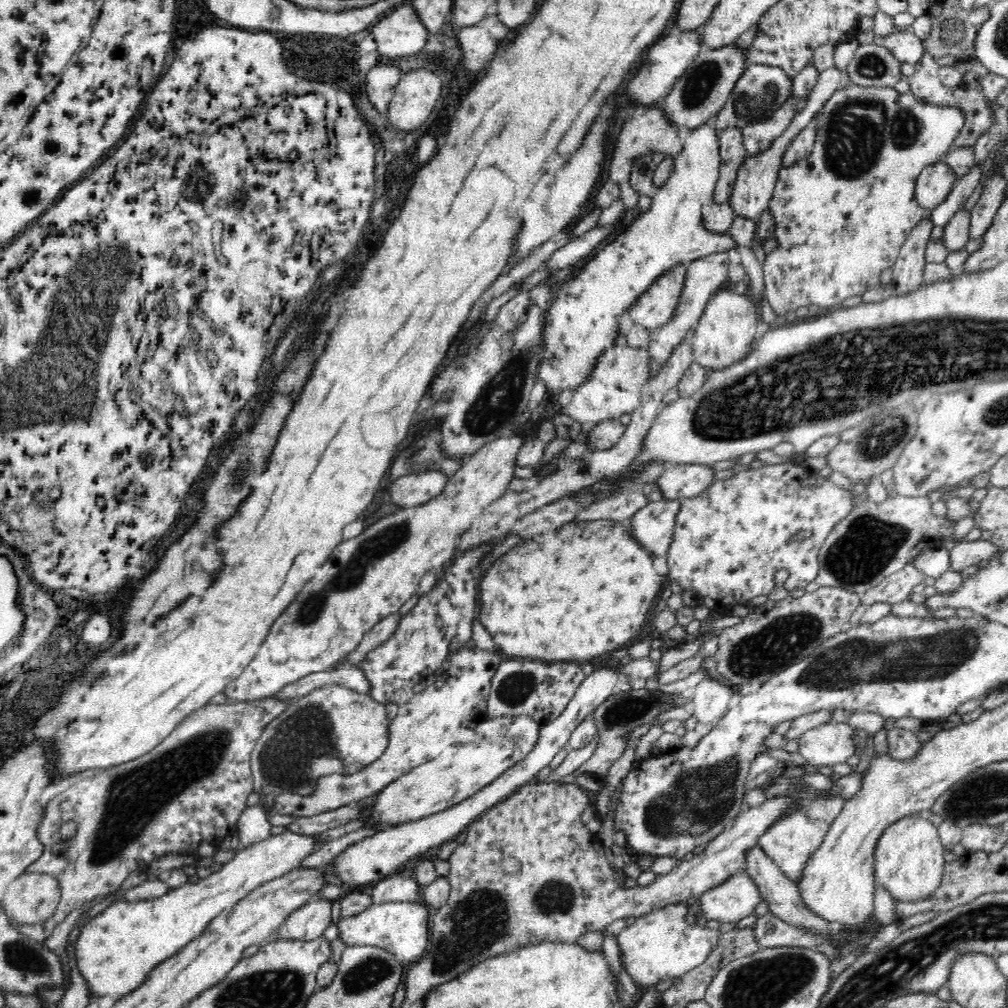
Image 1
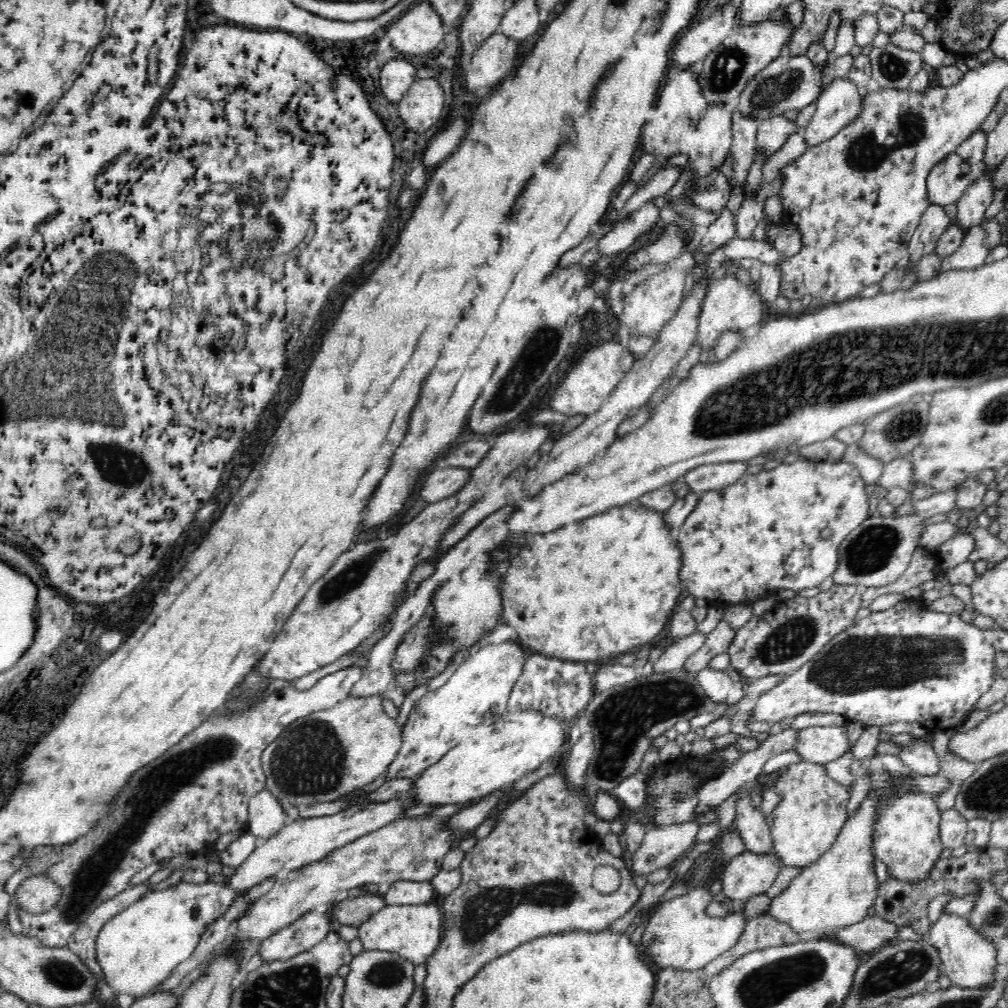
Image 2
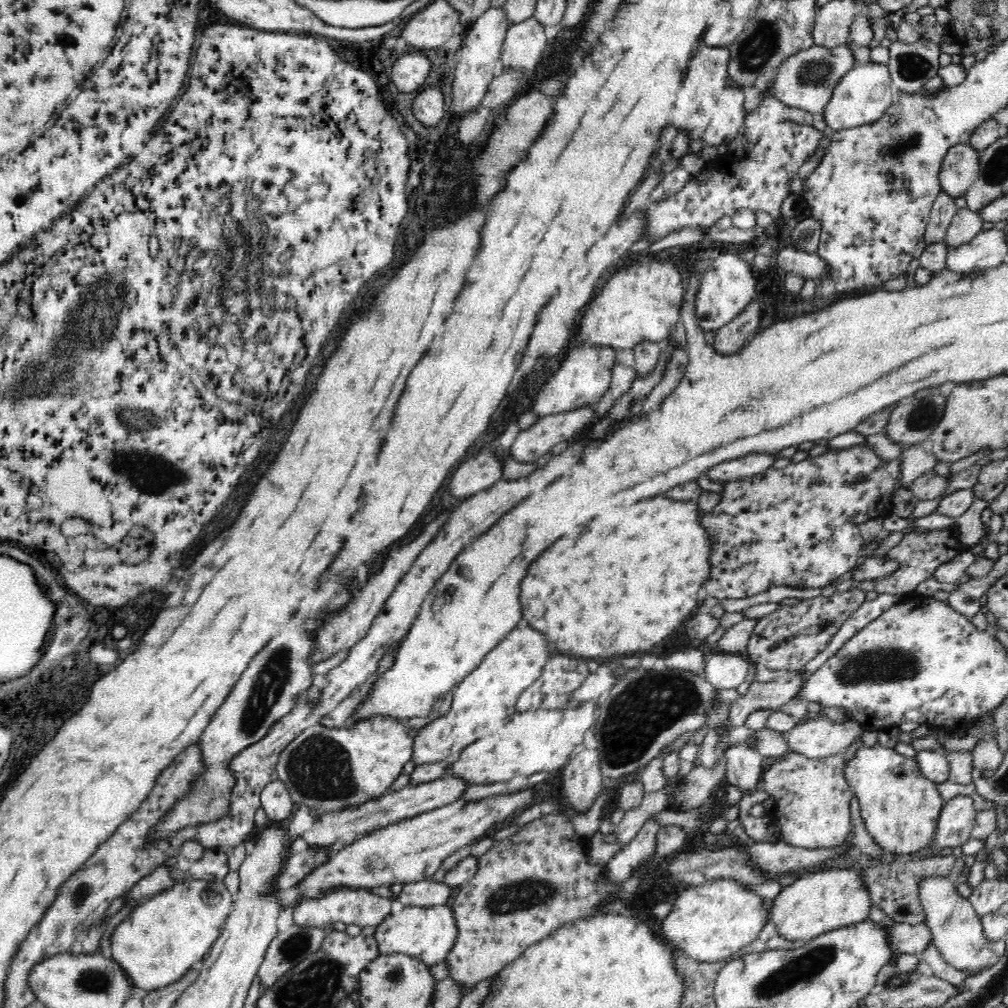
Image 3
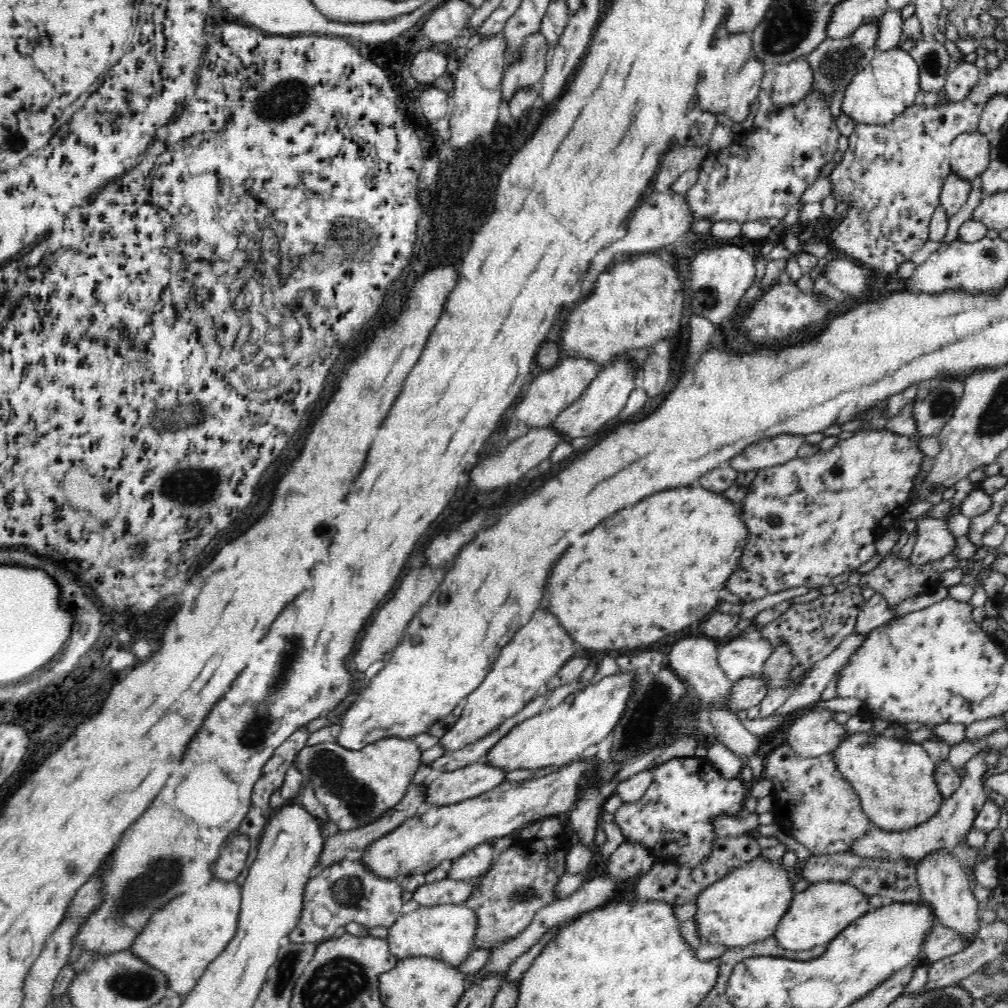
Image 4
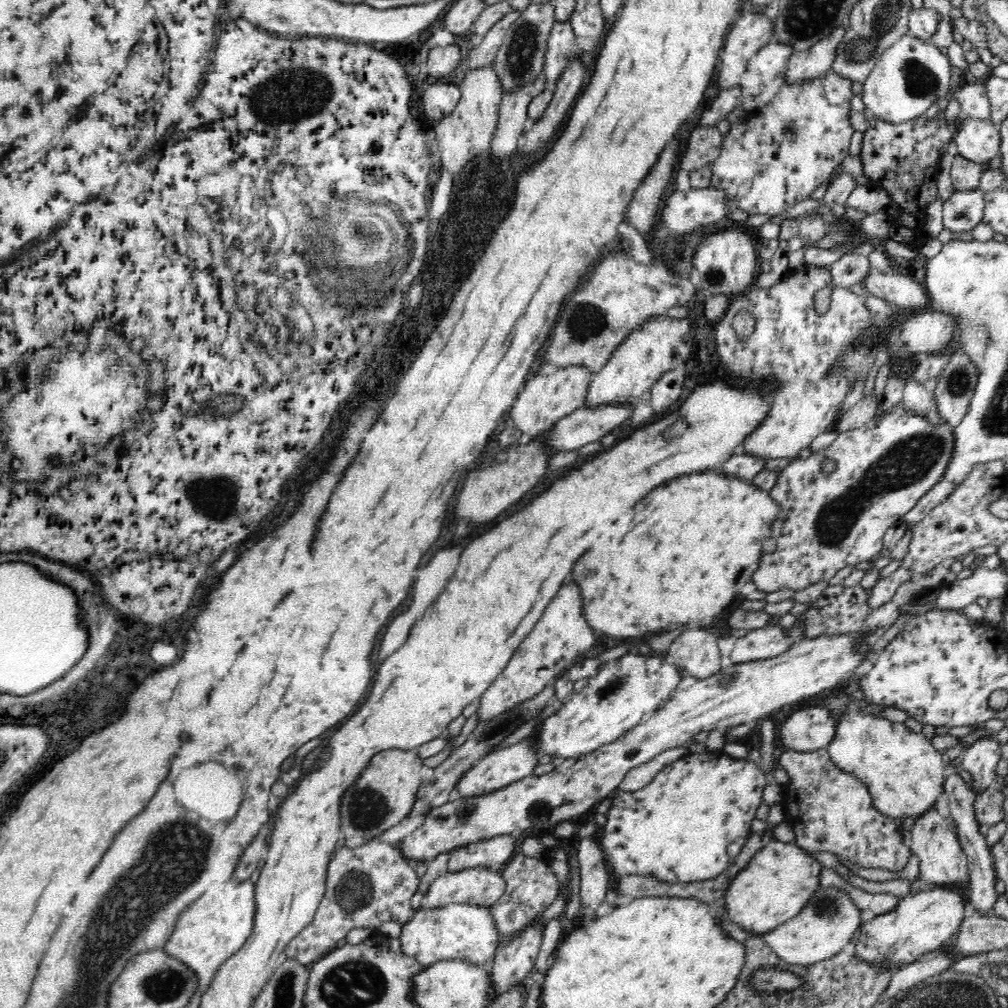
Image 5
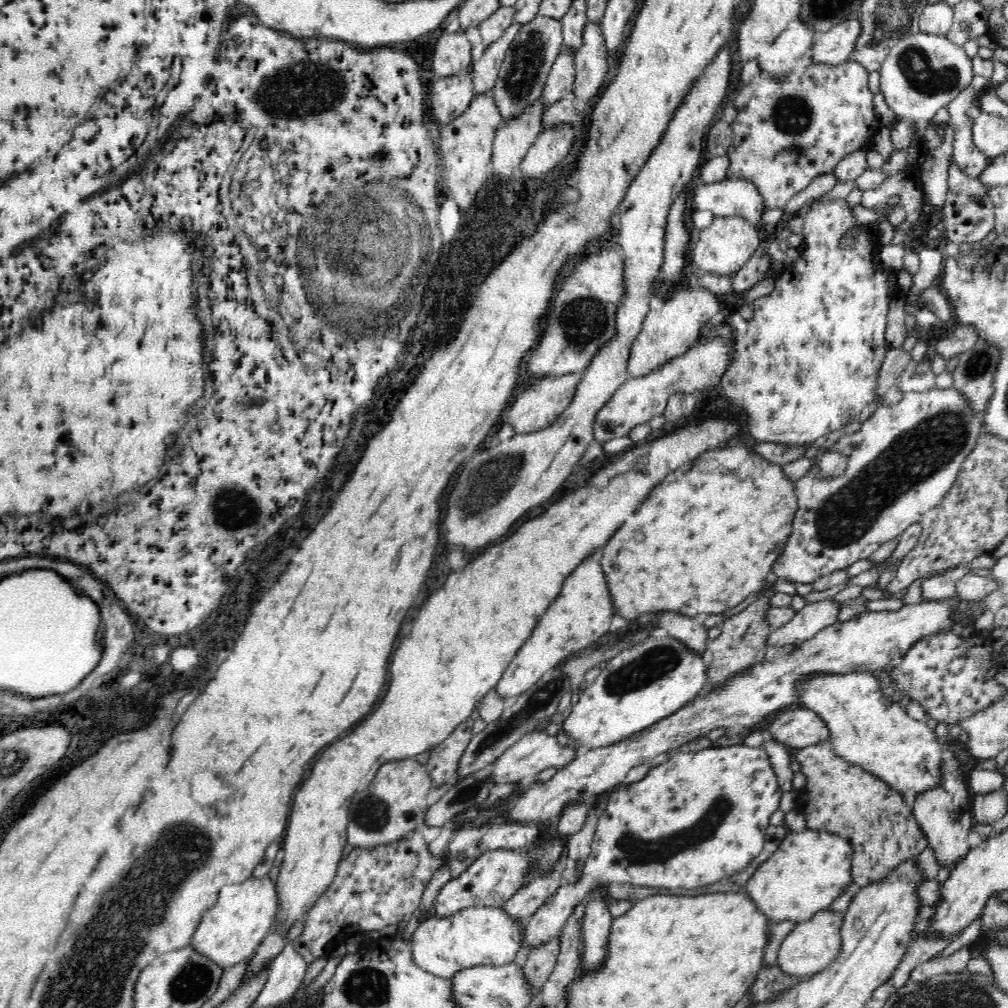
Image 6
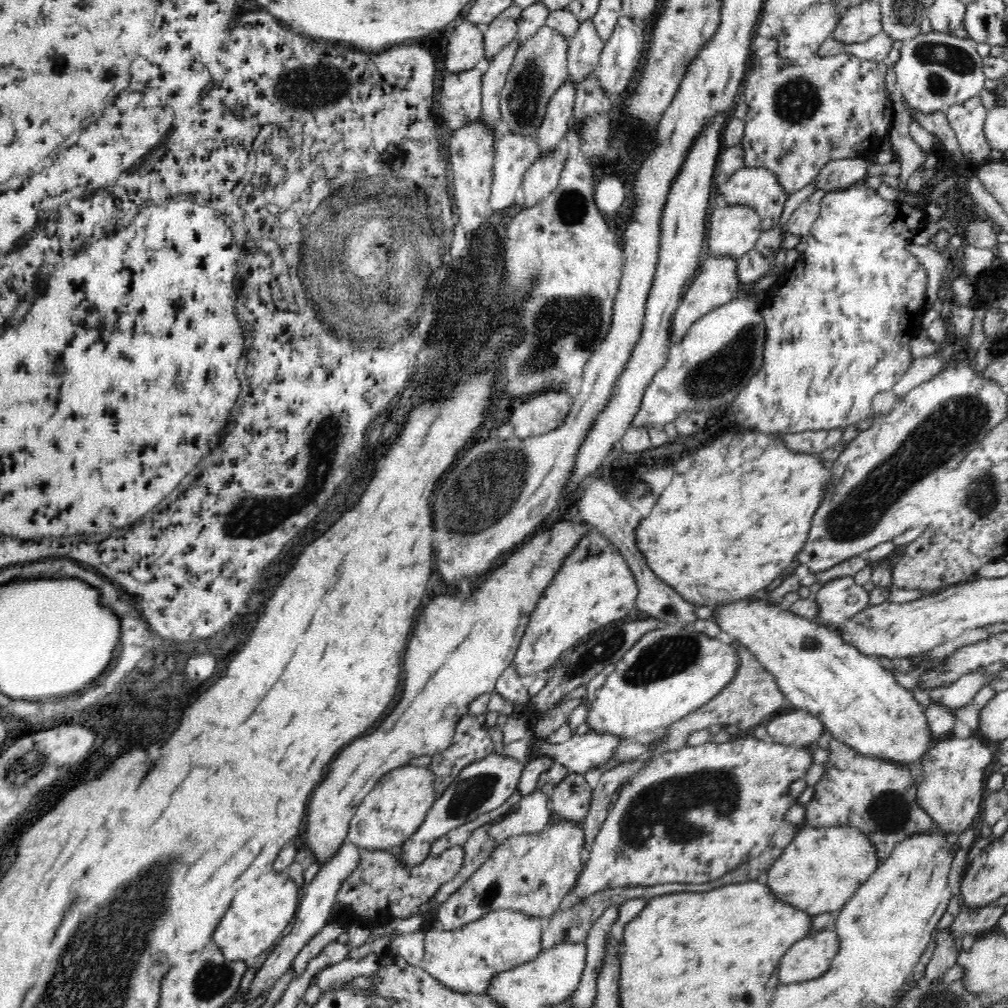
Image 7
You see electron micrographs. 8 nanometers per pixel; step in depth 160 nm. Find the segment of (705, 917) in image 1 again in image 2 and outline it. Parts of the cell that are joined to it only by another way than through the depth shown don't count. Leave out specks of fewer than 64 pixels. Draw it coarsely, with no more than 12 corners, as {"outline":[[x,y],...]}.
{"outline":[[748,849],[720,876],[733,908],[765,893],[784,863]]}

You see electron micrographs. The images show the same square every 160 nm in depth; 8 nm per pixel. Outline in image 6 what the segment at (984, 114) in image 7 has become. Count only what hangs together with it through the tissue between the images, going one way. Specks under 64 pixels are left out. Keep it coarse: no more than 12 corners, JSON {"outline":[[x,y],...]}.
{"outline":[[968,86],[951,104],[952,160],[979,178],[988,157],[974,144],[968,110],[979,93]]}

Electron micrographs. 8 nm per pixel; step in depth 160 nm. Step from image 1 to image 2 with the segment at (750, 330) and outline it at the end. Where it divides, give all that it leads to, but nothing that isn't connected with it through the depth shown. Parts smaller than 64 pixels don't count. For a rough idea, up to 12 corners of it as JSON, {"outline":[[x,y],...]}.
{"outline":[[734,269],[709,280],[697,340],[760,323],[766,305]]}

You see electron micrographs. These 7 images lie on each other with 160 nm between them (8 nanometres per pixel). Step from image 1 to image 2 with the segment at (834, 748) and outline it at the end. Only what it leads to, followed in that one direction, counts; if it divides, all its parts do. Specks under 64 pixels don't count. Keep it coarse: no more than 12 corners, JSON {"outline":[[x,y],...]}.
{"outline":[[846,726],[798,731],[802,760],[828,764],[848,752]]}

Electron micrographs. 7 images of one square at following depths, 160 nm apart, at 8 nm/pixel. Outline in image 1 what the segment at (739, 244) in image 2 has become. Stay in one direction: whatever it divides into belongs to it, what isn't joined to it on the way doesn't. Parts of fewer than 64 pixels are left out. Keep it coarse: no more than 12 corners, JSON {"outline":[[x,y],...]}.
{"outline":[[712,122],[650,211],[555,286],[536,382],[580,386],[618,317],[684,260],[736,249],[703,216],[720,176]]}

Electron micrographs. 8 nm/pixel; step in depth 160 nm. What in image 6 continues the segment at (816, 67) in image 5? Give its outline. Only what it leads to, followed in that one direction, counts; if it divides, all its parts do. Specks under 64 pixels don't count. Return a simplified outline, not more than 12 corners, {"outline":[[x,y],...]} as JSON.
{"outline":[[859,14],[812,40],[815,63],[850,59],[862,32]]}

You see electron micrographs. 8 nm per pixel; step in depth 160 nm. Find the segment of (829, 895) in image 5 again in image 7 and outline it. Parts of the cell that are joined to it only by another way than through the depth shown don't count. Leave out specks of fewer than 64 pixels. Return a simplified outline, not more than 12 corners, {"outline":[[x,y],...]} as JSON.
{"outline":[[832,926],[798,940],[779,960],[779,982],[820,978],[839,936]]}

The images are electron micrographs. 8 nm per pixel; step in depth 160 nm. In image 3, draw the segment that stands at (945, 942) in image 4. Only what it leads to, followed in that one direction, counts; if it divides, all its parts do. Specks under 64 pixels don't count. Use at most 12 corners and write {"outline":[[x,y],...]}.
{"outline":[[925,922],[890,923],[896,953],[921,957],[932,933]]}

